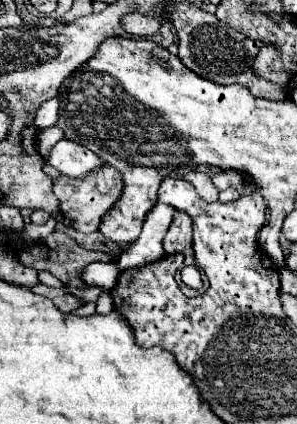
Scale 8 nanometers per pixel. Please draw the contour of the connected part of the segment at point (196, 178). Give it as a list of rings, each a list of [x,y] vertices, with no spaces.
[[[191,171],[191,173],[185,175],[185,179],[193,183],[193,187],[197,189],[197,193],[199,193],[203,199],[207,199],[207,201],[217,201],[219,191],[217,191],[217,187],[213,187],[213,183],[211,183],[211,179],[209,179],[207,173]]]

